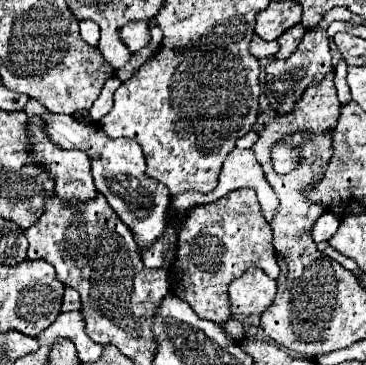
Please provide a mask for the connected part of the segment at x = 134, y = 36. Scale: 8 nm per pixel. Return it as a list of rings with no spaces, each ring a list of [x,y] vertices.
[[[146,20],[130,21],[128,25],[124,25],[124,27],[120,29],[122,41],[128,45],[128,49],[130,49],[132,53],[140,51],[140,49],[145,46],[145,42],[147,42],[147,26],[148,21]]]

